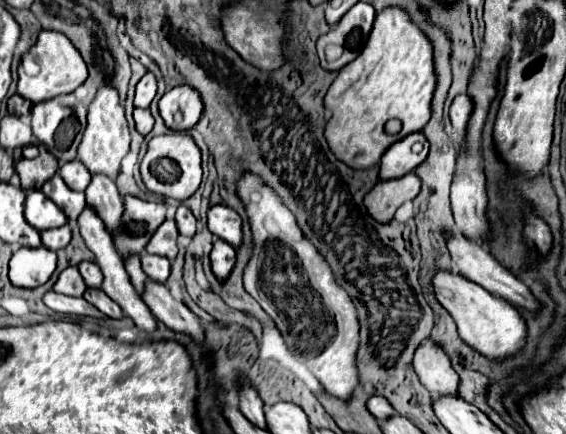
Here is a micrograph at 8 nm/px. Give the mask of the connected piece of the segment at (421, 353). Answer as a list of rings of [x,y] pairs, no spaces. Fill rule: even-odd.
[[[427,339],[427,343],[423,343],[423,347],[419,347],[415,353],[413,367],[419,381],[433,395],[433,399],[441,395],[459,397],[459,373],[453,369],[447,353],[443,353],[443,349],[431,339]]]

